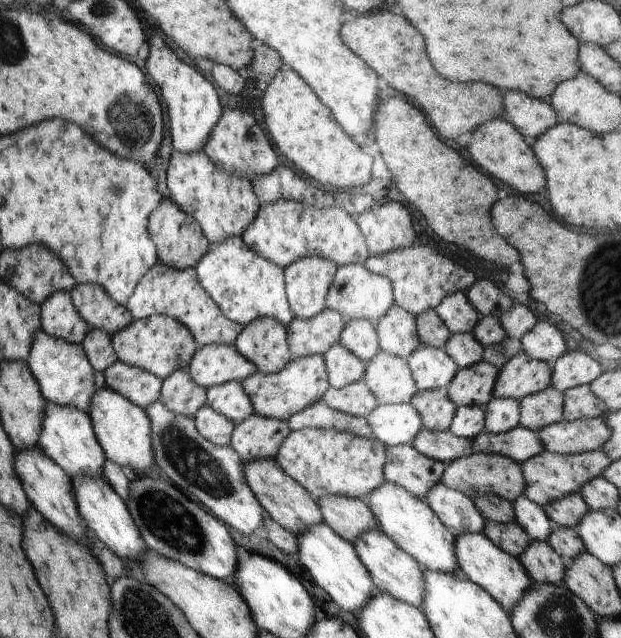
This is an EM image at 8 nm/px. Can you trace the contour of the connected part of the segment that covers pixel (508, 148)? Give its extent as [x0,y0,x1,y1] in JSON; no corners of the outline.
[472,118,546,195]

